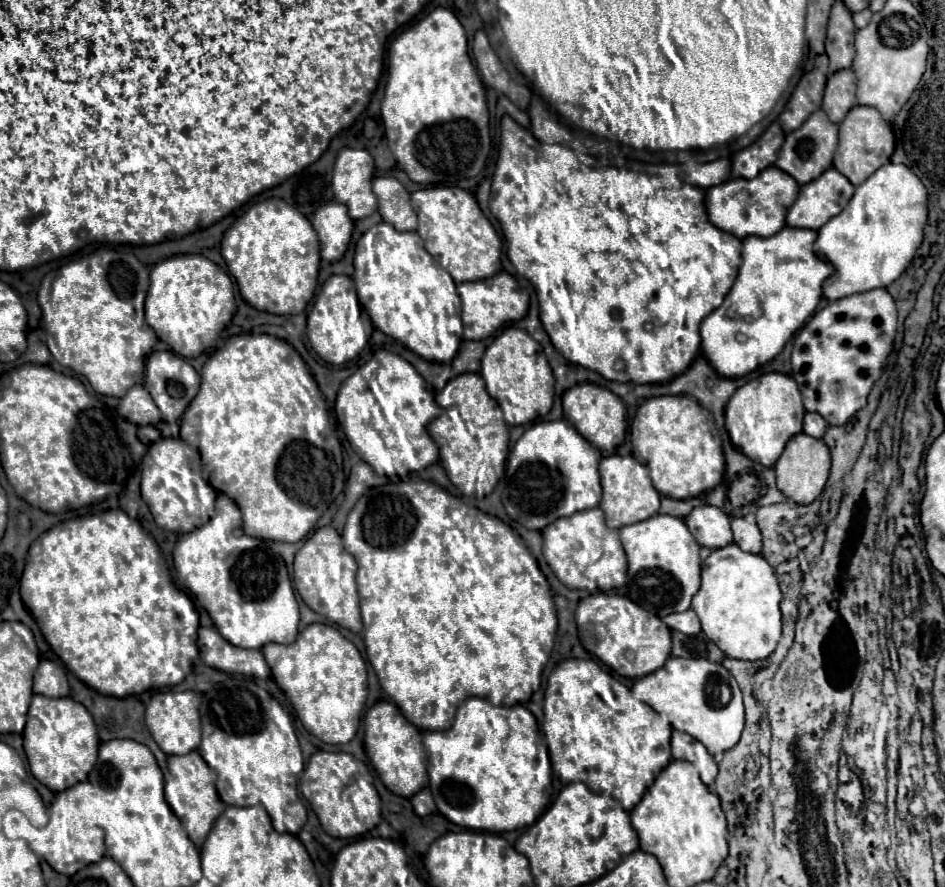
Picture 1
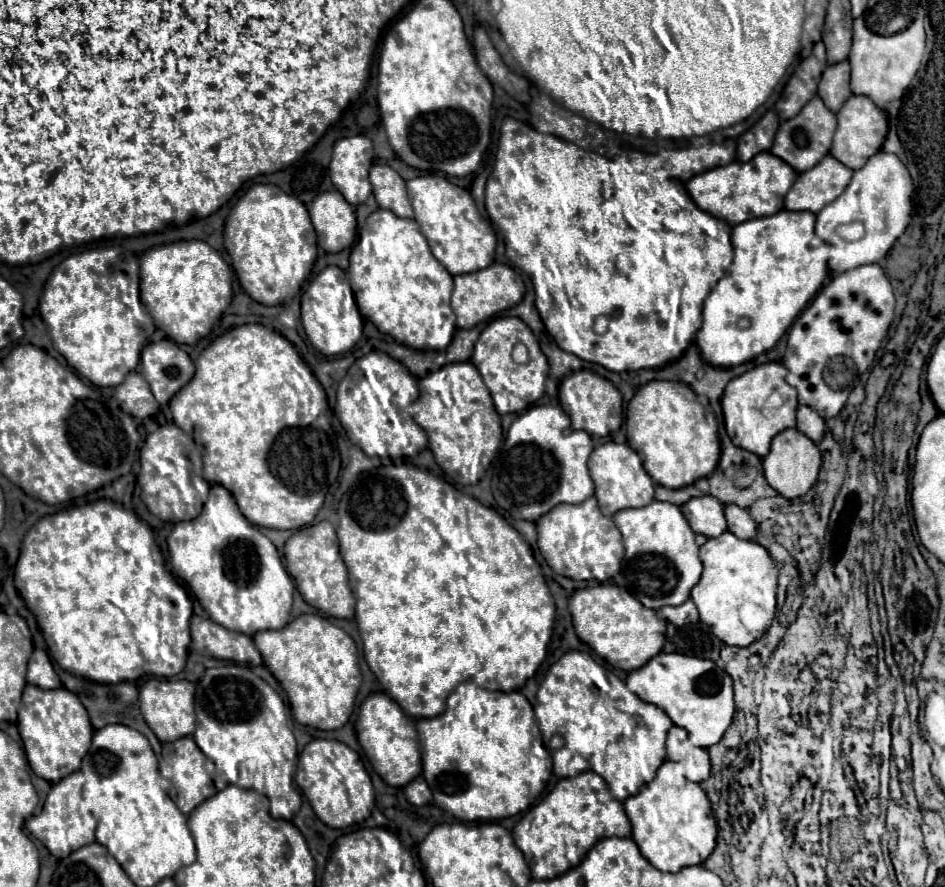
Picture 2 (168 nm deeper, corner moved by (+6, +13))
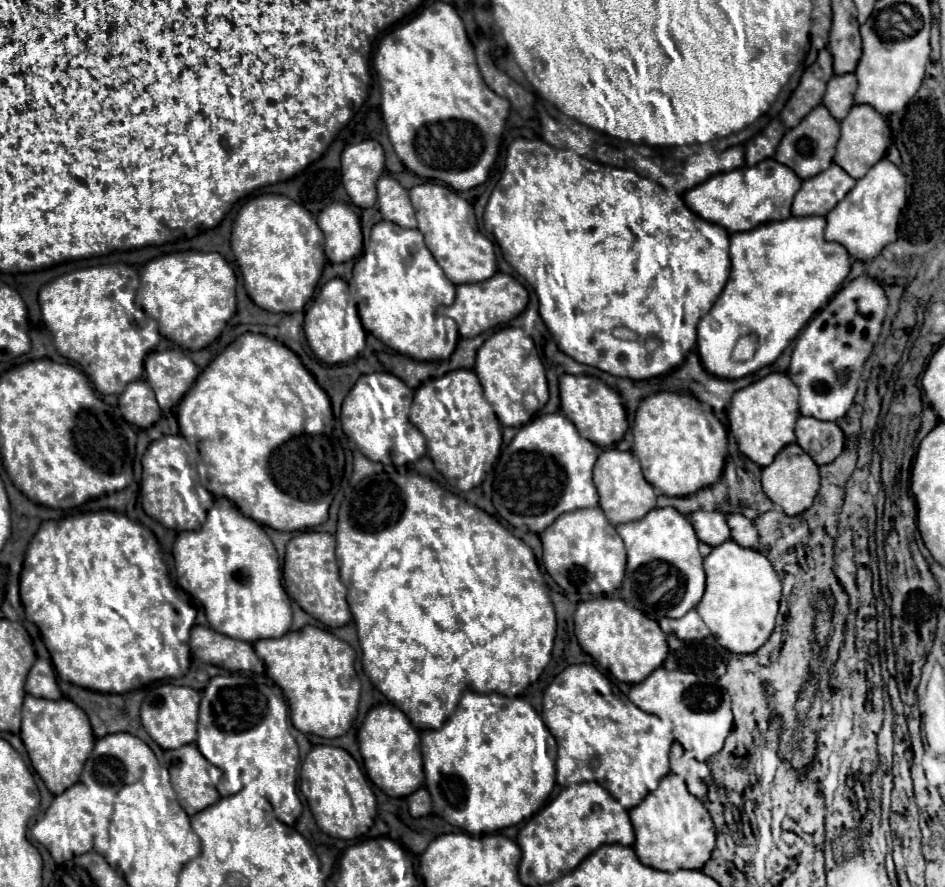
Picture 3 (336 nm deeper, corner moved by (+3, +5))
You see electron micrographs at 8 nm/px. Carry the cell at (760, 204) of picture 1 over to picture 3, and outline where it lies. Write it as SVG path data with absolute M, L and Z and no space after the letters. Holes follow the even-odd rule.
M768 158L752 168L744 166L708 178L706 182L688 190L684 194L684 202L700 218L718 224L732 234L732 232L752 230L764 222L786 220L790 216L792 198L800 190L800 184L802 180L790 168L784 168L784 164L776 162L774 158Z

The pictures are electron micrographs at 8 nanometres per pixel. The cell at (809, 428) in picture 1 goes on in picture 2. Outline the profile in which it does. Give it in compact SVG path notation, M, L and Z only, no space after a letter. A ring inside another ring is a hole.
M799 406L797 408L797 430L809 436L815 444L819 444L825 434L825 420L813 408Z

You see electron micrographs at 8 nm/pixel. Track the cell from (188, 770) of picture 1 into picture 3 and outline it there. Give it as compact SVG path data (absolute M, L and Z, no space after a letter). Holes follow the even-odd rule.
M196 741L186 744L182 748L176 748L176 750L166 750L164 764L170 770L170 782L172 782L172 788L176 792L176 800L180 802L180 806L184 808L184 812L188 816L194 816L196 812L212 806L216 800L226 797L220 796L220 792L216 788L222 780L222 770L216 768L214 764L210 764L208 760L204 760L204 756L200 756Z

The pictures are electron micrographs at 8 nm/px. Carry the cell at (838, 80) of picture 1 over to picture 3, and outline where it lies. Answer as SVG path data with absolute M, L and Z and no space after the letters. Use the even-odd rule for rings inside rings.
M854 74L832 76L822 104L832 112L832 116L836 120L842 120L854 106L854 92L856 92L856 76Z

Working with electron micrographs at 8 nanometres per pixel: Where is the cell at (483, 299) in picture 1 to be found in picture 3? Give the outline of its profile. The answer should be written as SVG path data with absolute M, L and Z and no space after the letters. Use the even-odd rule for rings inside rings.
M496 272L492 278L488 278L484 282L460 284L456 288L456 302L446 308L446 314L458 324L460 336L474 338L474 336L486 332L488 328L510 322L512 318L516 318L518 314L524 312L526 304L528 304L526 288L516 278L512 278L510 274Z

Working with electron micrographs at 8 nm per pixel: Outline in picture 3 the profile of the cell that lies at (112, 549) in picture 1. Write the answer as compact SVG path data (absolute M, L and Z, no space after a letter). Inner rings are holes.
M98 510L66 516L62 520L42 522L42 526L34 534L34 538L30 540L28 550L26 550L24 568L20 574L20 598L22 598L24 610L26 610L26 618L32 620L40 628L42 640L52 656L52 664L54 664L58 676L66 682L88 688L88 690L96 690L96 692L124 694L124 692L138 690L146 684L152 684L160 678L182 678L189 670L191 653L188 641L190 631L195 625L196 609L180 595L176 586L170 581L156 536L146 526L132 522L122 514L116 514L112 510Z

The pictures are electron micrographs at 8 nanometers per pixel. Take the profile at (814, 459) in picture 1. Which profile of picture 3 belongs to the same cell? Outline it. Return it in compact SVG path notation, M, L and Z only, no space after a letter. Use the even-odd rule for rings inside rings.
M788 444L778 452L778 456L770 466L762 468L762 488L766 496L774 504L778 504L788 516L796 516L806 508L810 508L818 494L818 488L820 488L818 464L798 444Z

